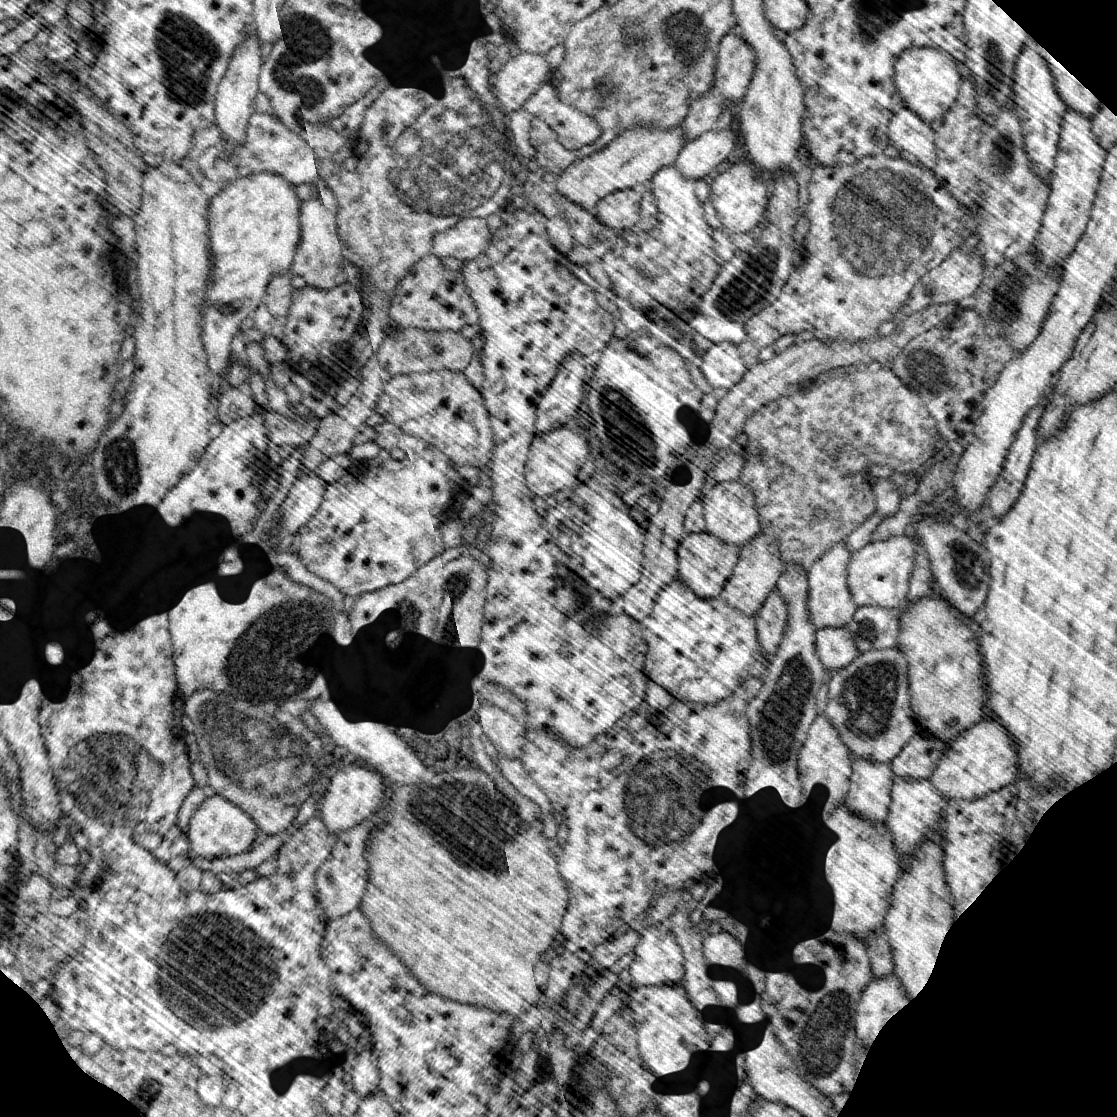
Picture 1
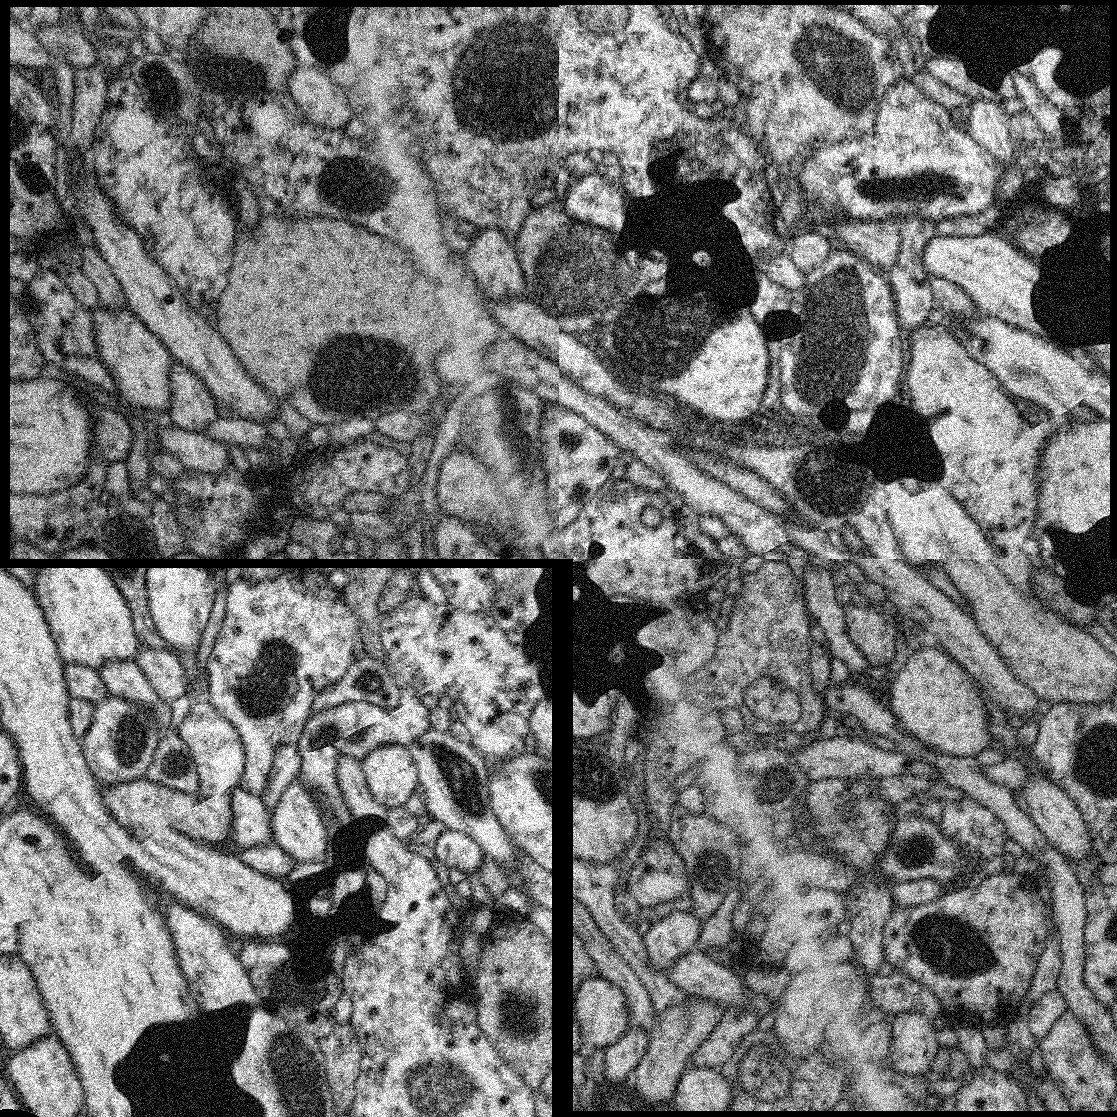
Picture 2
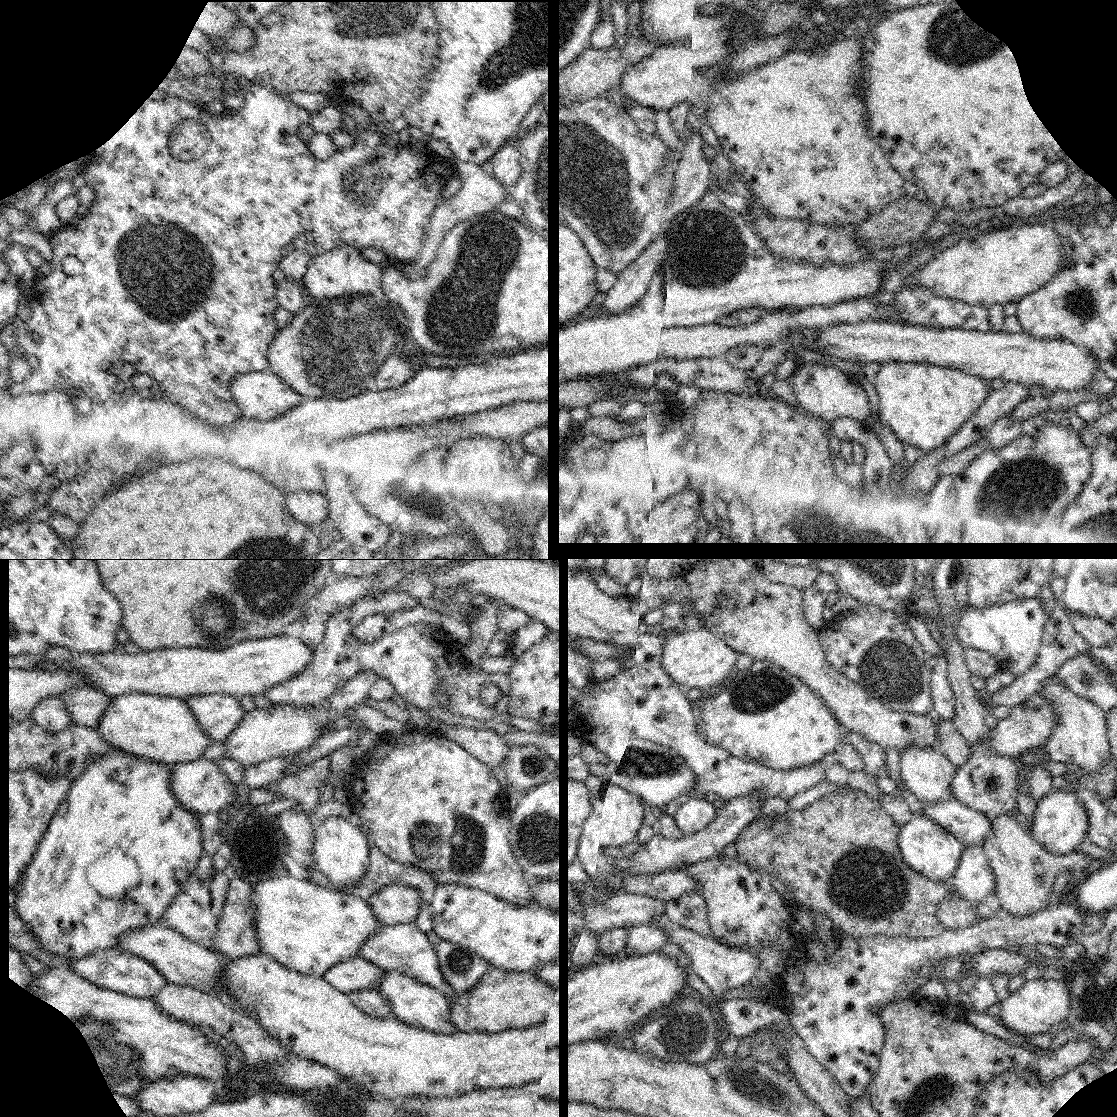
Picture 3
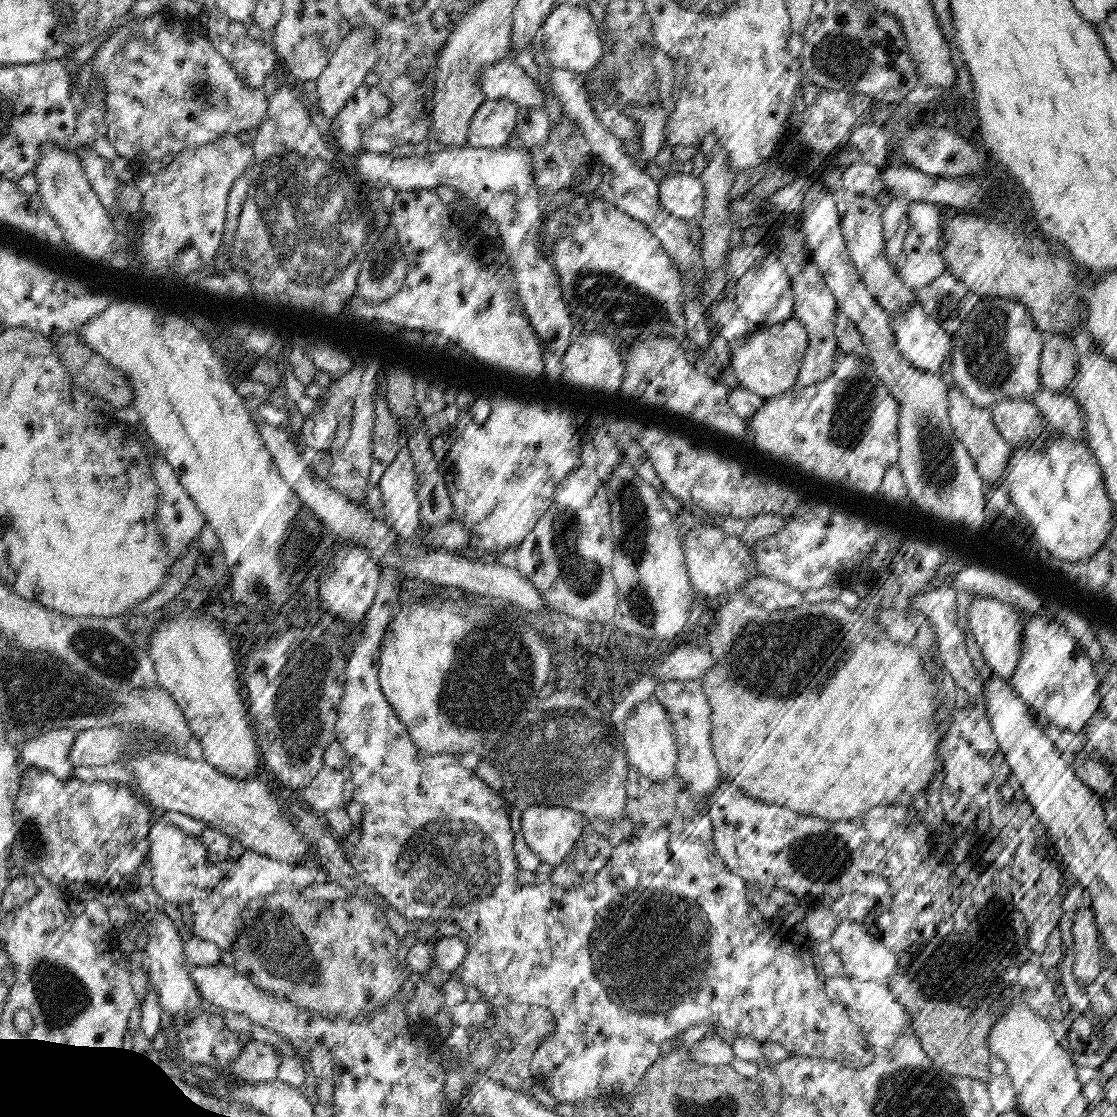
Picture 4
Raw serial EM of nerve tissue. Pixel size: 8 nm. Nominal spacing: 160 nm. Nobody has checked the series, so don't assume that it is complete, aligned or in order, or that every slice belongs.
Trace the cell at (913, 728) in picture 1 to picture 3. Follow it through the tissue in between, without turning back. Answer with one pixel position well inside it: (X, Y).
(418, 1005)

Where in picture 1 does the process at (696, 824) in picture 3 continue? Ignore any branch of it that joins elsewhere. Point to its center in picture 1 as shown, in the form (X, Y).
(722, 366)

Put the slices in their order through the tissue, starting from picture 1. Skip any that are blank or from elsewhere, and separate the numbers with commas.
1, 4, 2, 3

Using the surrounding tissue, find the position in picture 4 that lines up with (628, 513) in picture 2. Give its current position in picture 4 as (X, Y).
(505, 498)

